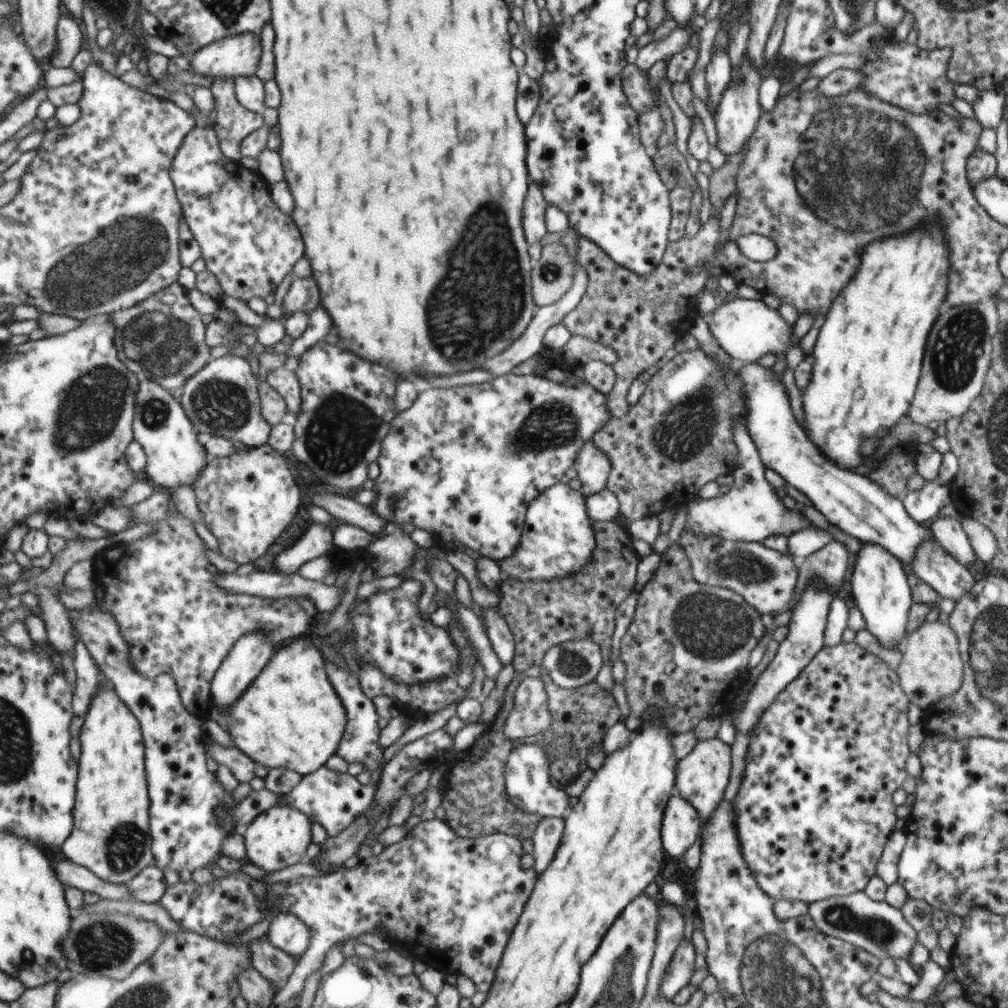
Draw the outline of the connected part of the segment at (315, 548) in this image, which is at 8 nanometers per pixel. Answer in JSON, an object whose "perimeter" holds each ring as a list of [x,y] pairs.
{"perimeter":[[[313,523],[297,542],[293,542],[291,548],[288,547],[275,556],[274,570],[295,574],[307,562],[325,557],[334,549],[333,525]]]}

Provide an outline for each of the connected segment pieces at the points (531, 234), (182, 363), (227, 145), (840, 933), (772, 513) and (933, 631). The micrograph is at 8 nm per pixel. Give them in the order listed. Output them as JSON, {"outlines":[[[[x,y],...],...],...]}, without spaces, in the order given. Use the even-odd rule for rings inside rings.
{"outlines":[[[[532,182],[528,193],[525,194],[525,200],[523,200],[521,215],[521,226],[527,244],[535,244],[543,239],[543,235],[548,235],[544,225],[546,206],[541,191]]],[[[174,282],[146,301],[113,313],[109,316],[117,327],[116,344],[119,356],[137,374],[148,375],[171,393],[184,388],[184,384],[203,370],[214,358],[211,347],[205,344],[202,314],[193,306],[189,292],[179,282]]],[[[233,78],[213,80],[211,90],[216,102],[213,127],[218,132],[223,154],[239,162],[244,156],[242,142],[265,124],[265,118],[237,100]]],[[[858,891],[850,895],[842,897],[829,897],[820,901],[813,901],[807,904],[807,914],[813,919],[814,925],[827,936],[843,939],[845,942],[851,943],[854,947],[866,950],[875,958],[883,960],[886,958],[903,958],[907,960],[911,948],[917,944],[915,940],[916,930],[913,930],[900,909],[893,908],[890,904],[883,901],[872,901],[867,898],[863,891]]],[[[743,423],[732,425],[732,434],[739,450],[738,466],[732,474],[733,484],[728,492],[710,500],[699,498],[688,501],[685,529],[689,529],[695,537],[717,536],[727,541],[761,543],[768,536],[781,535],[785,538],[810,525],[810,522],[798,512],[785,508],[781,499],[775,495],[774,488],[763,477],[764,466],[760,461],[758,450],[748,435]]],[[[937,621],[924,622],[919,628],[906,636],[901,649],[901,660],[896,668],[898,681],[906,691],[907,698],[925,711],[940,699],[950,697],[962,686],[964,667],[958,651],[958,640],[950,626]]]]}

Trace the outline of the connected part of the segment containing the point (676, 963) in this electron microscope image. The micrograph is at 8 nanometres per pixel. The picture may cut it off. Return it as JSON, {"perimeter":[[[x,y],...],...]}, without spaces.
{"perimeter":[[[681,939],[673,956],[669,961],[663,980],[660,982],[660,993],[667,999],[672,1000],[680,988],[688,983],[694,972],[693,959],[695,956],[694,946],[689,940]]]}

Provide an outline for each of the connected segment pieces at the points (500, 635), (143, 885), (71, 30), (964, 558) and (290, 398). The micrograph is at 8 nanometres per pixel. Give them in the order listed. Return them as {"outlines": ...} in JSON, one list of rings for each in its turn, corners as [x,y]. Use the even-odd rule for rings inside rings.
{"outlines":[[[[481,608],[487,638],[501,666],[509,665],[514,658],[514,638],[510,627],[497,613],[495,608]]],[[[157,864],[149,865],[126,885],[135,900],[143,901],[144,903],[160,902],[168,889],[165,883],[165,874]]],[[[67,12],[58,22],[58,49],[54,52],[53,66],[71,66],[79,51],[83,49],[87,36],[81,22]]],[[[949,517],[932,519],[929,530],[936,543],[959,564],[968,566],[976,559],[959,522]]],[[[282,366],[269,372],[267,380],[286,398],[290,412],[298,417],[303,412],[302,384],[298,373]]]]}

